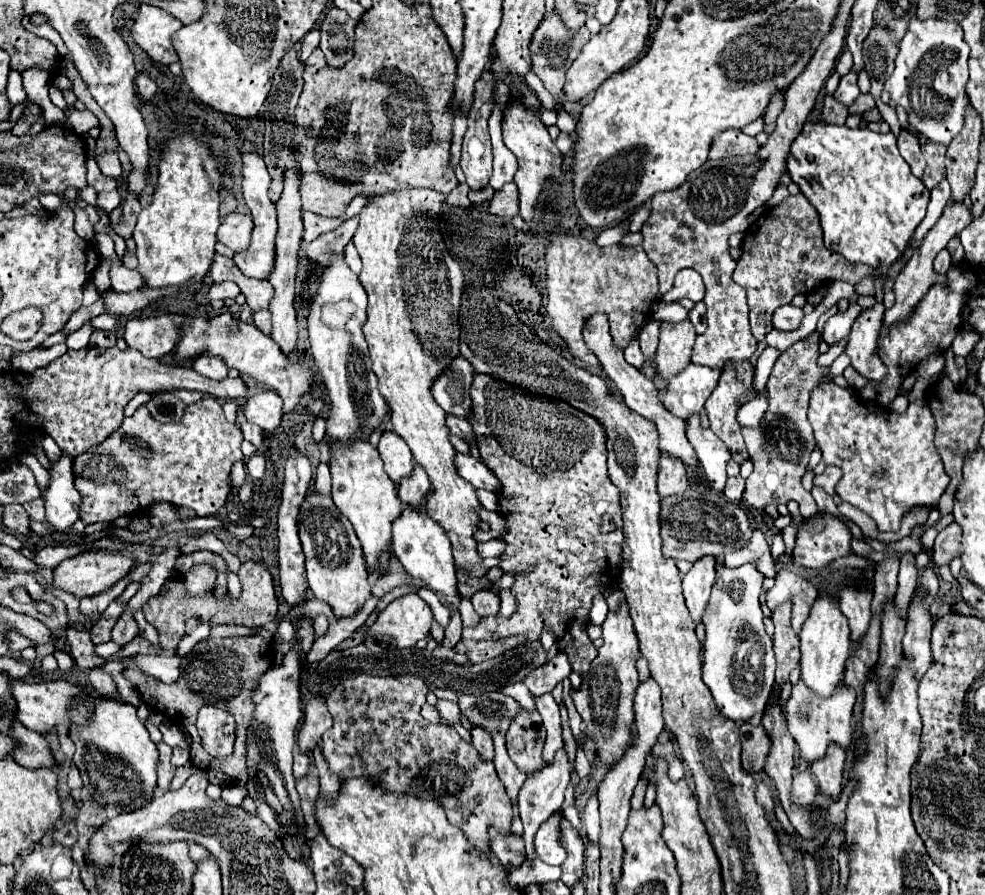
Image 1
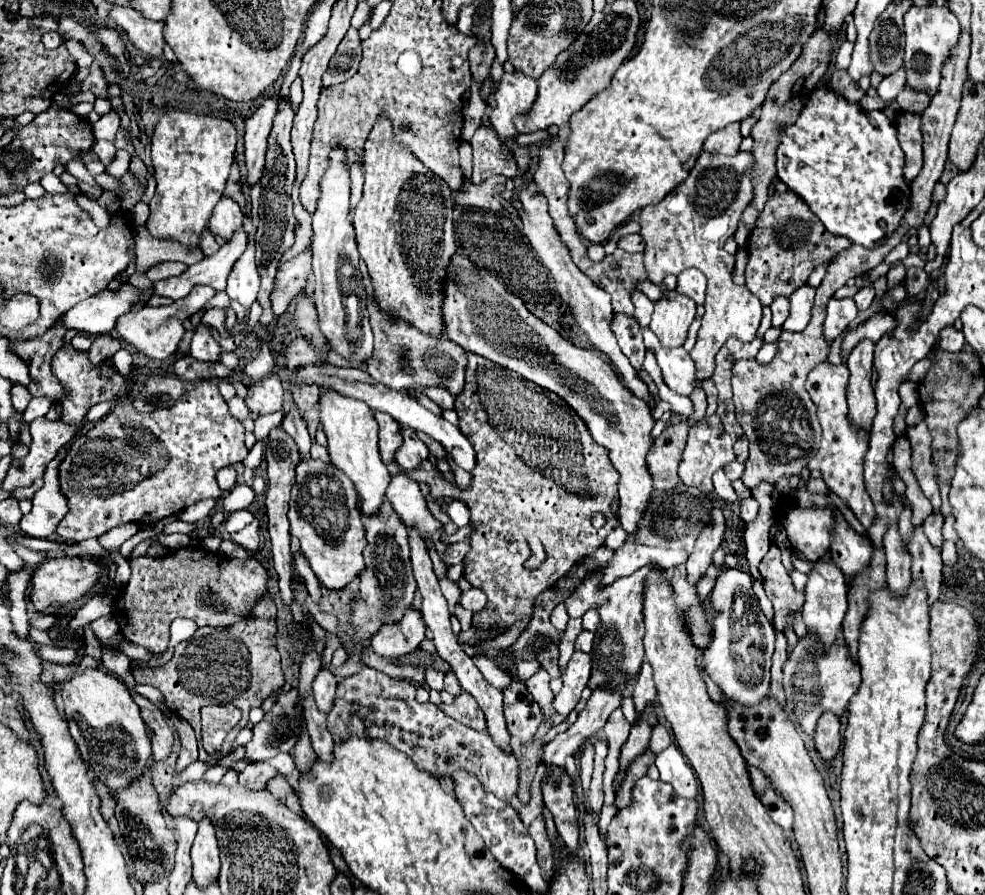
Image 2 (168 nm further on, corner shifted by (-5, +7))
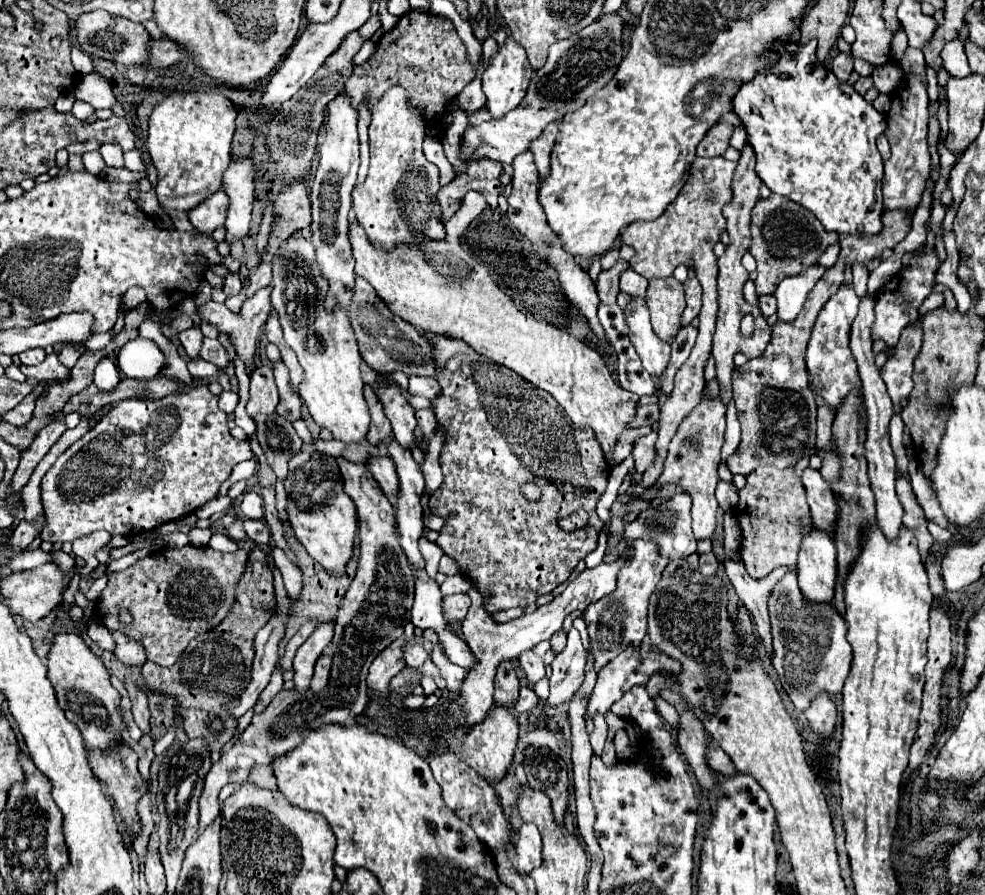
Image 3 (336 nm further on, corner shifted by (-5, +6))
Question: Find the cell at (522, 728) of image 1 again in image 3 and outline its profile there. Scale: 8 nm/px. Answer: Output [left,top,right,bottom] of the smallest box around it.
[494,662,520,710]

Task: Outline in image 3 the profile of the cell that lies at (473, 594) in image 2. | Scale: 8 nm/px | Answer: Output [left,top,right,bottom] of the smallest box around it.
[444,594,470,624]

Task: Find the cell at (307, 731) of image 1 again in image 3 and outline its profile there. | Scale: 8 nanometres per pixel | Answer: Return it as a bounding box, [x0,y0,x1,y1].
[310,654,332,694]

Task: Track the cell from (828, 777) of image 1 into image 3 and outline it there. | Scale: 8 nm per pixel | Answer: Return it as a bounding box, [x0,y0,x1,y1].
[804,694,838,738]

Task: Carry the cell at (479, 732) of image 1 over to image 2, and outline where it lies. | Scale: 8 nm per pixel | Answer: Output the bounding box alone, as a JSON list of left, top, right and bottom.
[438,689,486,731]

